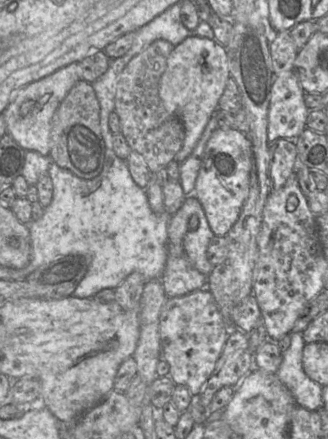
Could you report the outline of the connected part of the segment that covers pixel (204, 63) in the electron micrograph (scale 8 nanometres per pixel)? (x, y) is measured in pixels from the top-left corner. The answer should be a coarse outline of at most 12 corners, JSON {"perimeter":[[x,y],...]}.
{"perimeter":[[188,37],[160,80],[166,111],[191,155],[229,77],[226,49]]}

